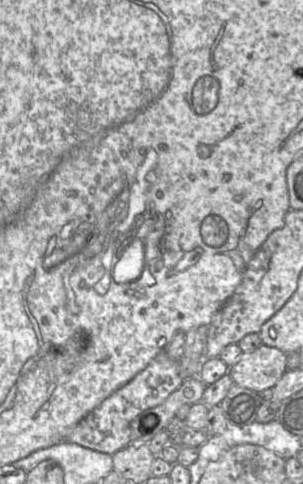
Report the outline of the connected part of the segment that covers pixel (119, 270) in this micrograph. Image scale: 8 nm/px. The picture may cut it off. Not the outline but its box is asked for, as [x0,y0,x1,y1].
[112,239,144,283]

